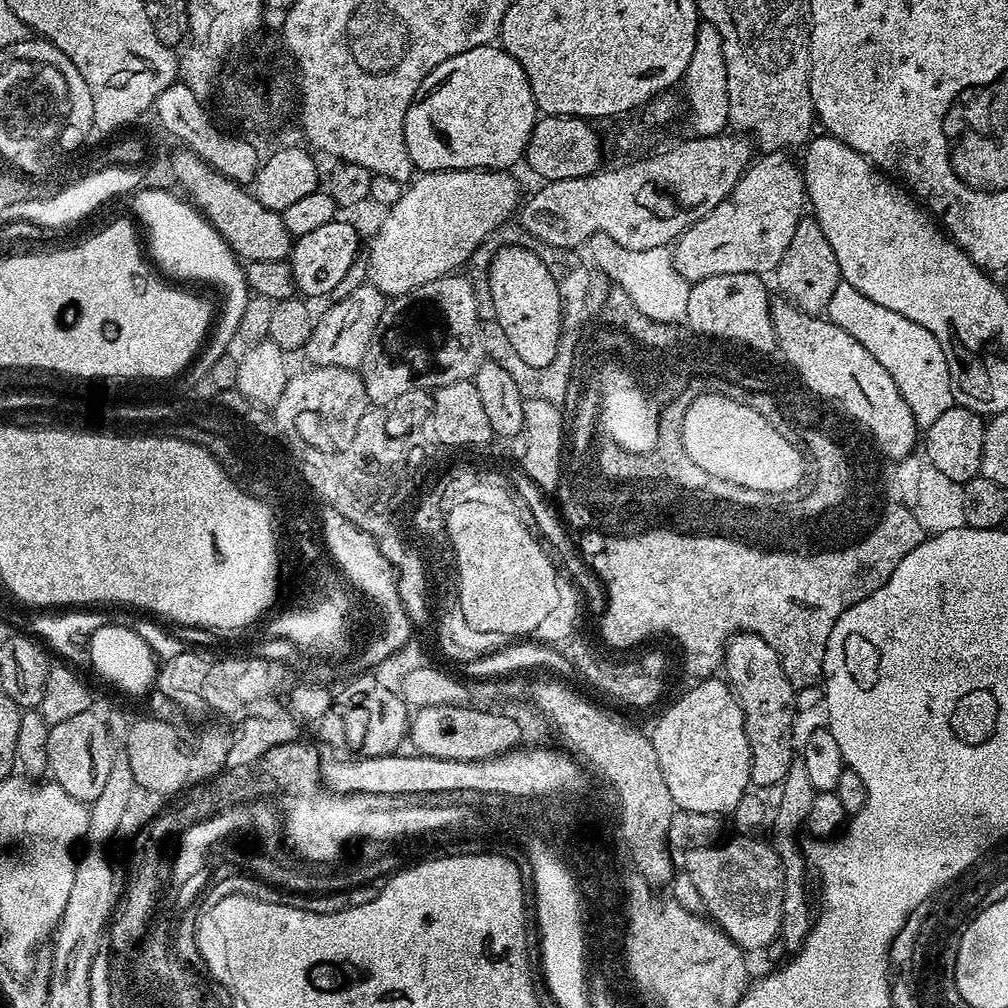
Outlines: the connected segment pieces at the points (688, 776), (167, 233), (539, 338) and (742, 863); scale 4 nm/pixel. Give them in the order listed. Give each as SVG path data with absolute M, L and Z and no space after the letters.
M715 683L697 688L664 716L657 735L663 747L670 745L674 758L670 770L673 778L667 789L672 800L680 797L692 811L719 814L731 813L738 806L750 788L752 751L744 729L744 711L731 688L726 690Z
M141 187L131 194L130 201L132 201L133 212L131 215L142 229L146 252L151 263L165 277L176 282L197 280L200 284L216 284L216 292L220 295L218 318L228 320L228 316L224 315L228 312L228 304L236 304L236 320L242 322L242 316L250 299L248 293L250 281L246 275L245 265L218 234L218 230L214 230L212 223L201 216L187 199L181 198L175 191L167 188Z
M508 248L507 254L488 260L488 300L496 315L495 327L508 328L516 348L512 351L517 361L527 369L533 364L554 358L558 350L561 329L562 288L550 275L545 274L537 260L529 260L520 248Z
M725 839L723 842L711 845L709 848L694 849L687 853L686 858L686 872L690 877L691 883L697 887L697 894L702 904L709 908L711 919L719 926L719 928L745 950L751 948L764 948L772 939L774 941L781 935L780 924L783 921L783 888L784 888L784 874L780 864L779 854L777 854L775 847L771 843L763 844L760 840L730 840Z

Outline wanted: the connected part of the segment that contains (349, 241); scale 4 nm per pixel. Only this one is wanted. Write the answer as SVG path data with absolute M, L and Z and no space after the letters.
M342 218L326 222L326 226L310 230L310 234L295 237L292 250L286 257L286 268L291 272L295 291L304 298L330 295L347 278L360 244L362 248L362 237L354 230L354 226Z

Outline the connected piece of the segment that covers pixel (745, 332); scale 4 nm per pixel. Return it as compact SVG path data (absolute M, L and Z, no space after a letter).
M754 272L746 274L714 274L710 278L695 281L688 289L685 321L700 322L714 327L724 335L739 336L748 343L761 343L762 347L772 347L772 327L774 322L770 312L770 295L761 277Z

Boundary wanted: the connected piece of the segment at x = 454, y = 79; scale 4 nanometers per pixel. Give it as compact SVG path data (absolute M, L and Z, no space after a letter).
M495 43L483 44L474 50L466 50L462 54L454 54L446 62L439 64L418 86L416 96L412 100L410 110L406 110L406 122L404 123L404 137L406 138L406 150L412 159L413 169L421 173L426 172L462 172L465 170L508 170L512 164L522 160L528 147L528 139L534 130L538 119L538 109L534 102L534 94L530 90L528 75L522 70L522 66L503 47Z

